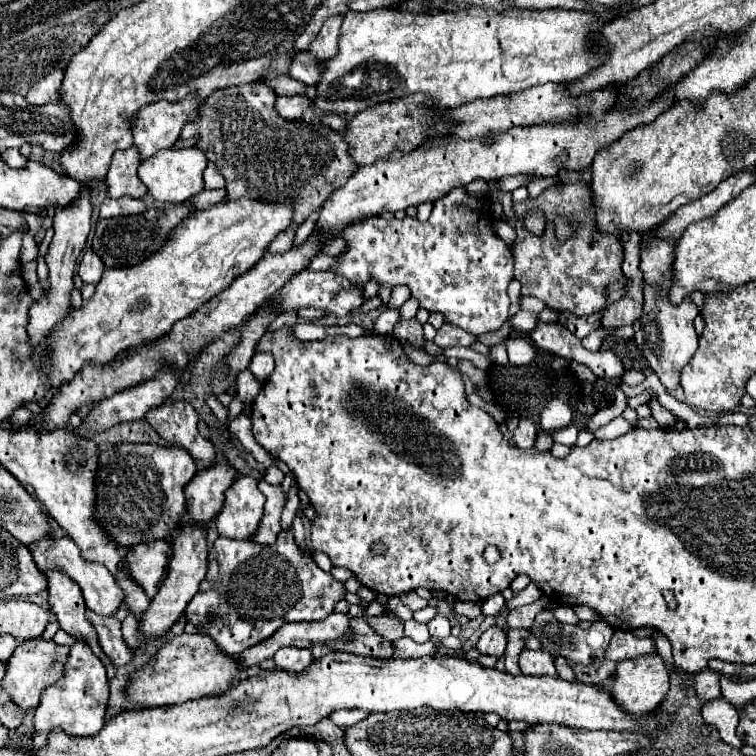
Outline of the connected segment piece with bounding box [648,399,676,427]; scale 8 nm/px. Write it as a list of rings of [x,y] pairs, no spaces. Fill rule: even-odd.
[[[653,399],[648,403],[648,406],[650,407],[650,411],[652,411],[652,417],[654,417],[662,427],[668,427],[668,425],[674,423],[676,415],[672,415],[672,413],[662,407],[657,400]]]

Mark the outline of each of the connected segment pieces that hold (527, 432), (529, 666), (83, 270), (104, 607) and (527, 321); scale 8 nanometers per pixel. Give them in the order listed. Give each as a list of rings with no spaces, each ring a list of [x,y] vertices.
[[[522,419],[514,431],[514,445],[520,449],[532,449],[536,445],[536,425],[530,419]]]
[[[524,649],[522,655],[520,655],[520,669],[522,669],[524,675],[558,677],[556,667],[552,663],[552,655],[546,653],[546,651],[528,651],[528,649]]]
[[[88,251],[84,253],[80,265],[78,265],[78,275],[84,283],[98,283],[102,279],[102,273],[104,273],[104,263],[102,259],[94,253],[94,251]]]
[[[56,535],[42,537],[38,543],[30,545],[30,551],[32,551],[32,557],[42,571],[56,569],[56,571],[68,575],[70,579],[74,579],[82,589],[86,607],[90,611],[94,611],[96,615],[114,615],[116,609],[122,605],[122,589],[118,589],[118,583],[114,581],[112,573],[104,565],[84,561],[78,545],[70,537],[56,537]]]
[[[520,309],[516,315],[512,315],[508,321],[506,321],[512,329],[518,329],[520,333],[530,333],[532,329],[536,329],[538,325],[538,315],[536,313],[530,313],[526,309]]]

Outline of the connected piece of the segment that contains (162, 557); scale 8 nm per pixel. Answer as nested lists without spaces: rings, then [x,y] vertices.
[[[152,541],[152,543],[138,543],[136,549],[132,549],[130,557],[126,557],[130,575],[142,585],[148,593],[148,597],[154,597],[158,593],[158,587],[166,575],[168,567],[168,551],[172,547],[168,541]]]

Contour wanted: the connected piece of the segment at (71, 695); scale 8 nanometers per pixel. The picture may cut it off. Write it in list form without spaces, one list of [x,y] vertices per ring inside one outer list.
[[[76,641],[70,647],[70,657],[66,665],[66,677],[42,693],[40,705],[34,713],[34,735],[30,749],[38,751],[48,743],[52,729],[60,727],[70,737],[94,737],[106,723],[106,703],[108,703],[108,679],[104,663],[88,649],[86,643]]]

